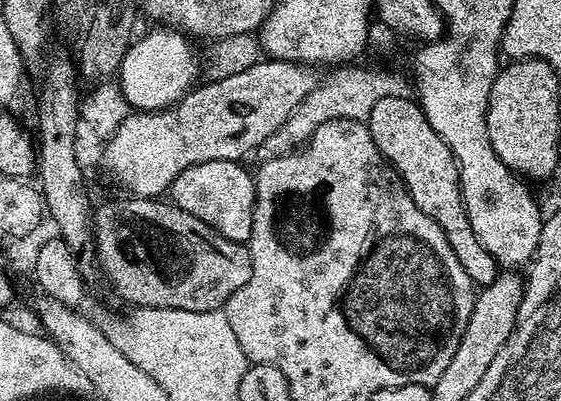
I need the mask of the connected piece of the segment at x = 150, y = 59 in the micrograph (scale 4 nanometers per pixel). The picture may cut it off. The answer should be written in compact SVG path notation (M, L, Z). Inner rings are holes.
M155 29L134 40L127 48L117 72L117 86L123 90L128 108L140 111L166 111L175 106L201 75L201 59L191 48L192 40L178 29Z

